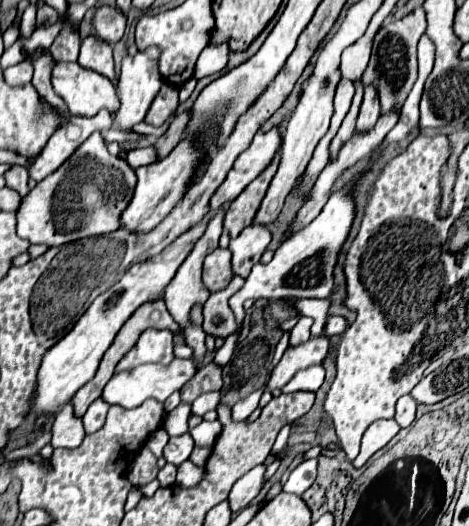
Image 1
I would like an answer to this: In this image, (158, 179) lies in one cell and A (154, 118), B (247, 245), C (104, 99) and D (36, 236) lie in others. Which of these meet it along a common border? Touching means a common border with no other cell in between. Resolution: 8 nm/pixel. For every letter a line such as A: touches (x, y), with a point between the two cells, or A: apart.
A: apart
B: apart
C: apart
D: touches (130, 200)

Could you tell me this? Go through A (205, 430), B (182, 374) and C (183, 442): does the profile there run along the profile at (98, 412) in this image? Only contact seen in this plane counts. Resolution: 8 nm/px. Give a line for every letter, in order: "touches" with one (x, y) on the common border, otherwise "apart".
A: apart
B: touches (106, 401)
C: apart

